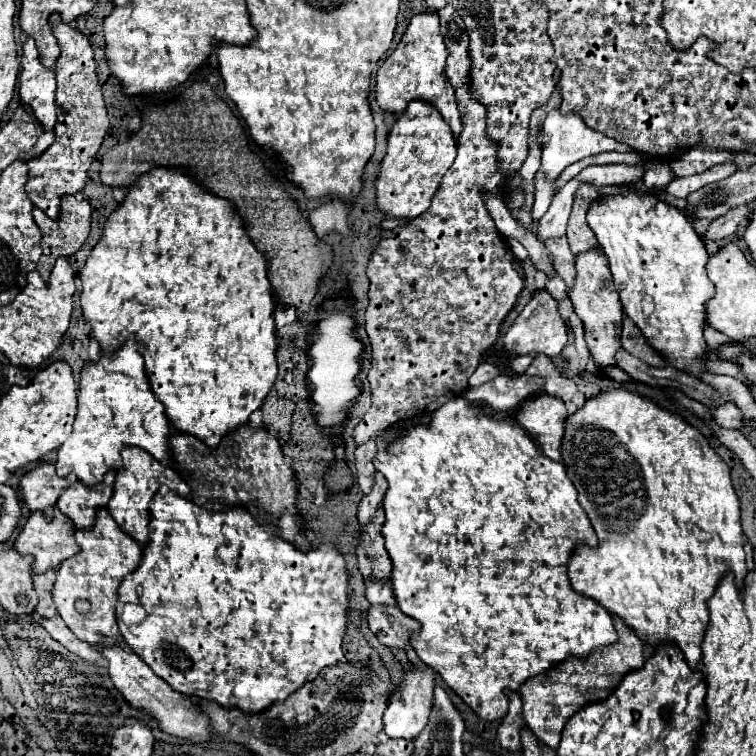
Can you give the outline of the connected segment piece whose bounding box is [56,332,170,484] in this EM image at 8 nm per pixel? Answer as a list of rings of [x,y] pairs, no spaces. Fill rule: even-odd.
[[[124,332],[124,342],[116,352],[100,352],[96,362],[86,362],[78,382],[74,430],[58,448],[58,476],[68,476],[72,472],[84,484],[98,484],[110,468],[122,468],[120,450],[126,444],[144,448],[156,460],[170,466],[170,456],[166,456],[166,432],[170,432],[170,422],[162,402],[158,402],[150,392],[144,360],[134,344],[134,336]]]

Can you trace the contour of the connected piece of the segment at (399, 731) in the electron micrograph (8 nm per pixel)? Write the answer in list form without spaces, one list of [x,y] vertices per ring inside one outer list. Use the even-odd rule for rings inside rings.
[[[416,668],[408,672],[400,688],[390,696],[384,712],[384,732],[390,738],[414,740],[428,724],[432,712],[434,672]]]

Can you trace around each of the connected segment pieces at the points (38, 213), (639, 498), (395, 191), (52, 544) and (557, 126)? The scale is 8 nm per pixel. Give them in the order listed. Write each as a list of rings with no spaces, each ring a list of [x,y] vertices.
[[[78,194],[76,196],[62,196],[60,214],[58,214],[56,220],[50,220],[40,208],[32,210],[32,216],[34,216],[34,220],[36,220],[36,224],[38,224],[40,232],[42,232],[42,242],[40,242],[42,256],[40,256],[40,262],[38,262],[36,270],[40,272],[40,276],[44,280],[48,280],[48,276],[52,272],[52,266],[54,266],[58,256],[72,256],[84,244],[84,240],[90,234],[90,212],[92,212],[90,204]]]
[[[612,388],[606,392],[600,392],[594,398],[588,398],[582,408],[578,408],[574,414],[568,414],[566,424],[564,424],[564,438],[562,438],[562,462],[568,470],[570,480],[574,482],[578,490],[578,500],[582,508],[586,510],[596,536],[598,536],[598,546],[590,548],[586,544],[578,544],[578,548],[570,554],[568,560],[568,576],[572,580],[572,586],[576,592],[582,592],[584,596],[590,596],[598,600],[608,612],[618,614],[626,620],[630,628],[642,636],[642,640],[650,646],[660,644],[664,638],[676,640],[676,644],[682,648],[686,662],[692,668],[698,668],[700,662],[700,644],[704,640],[704,632],[708,626],[708,598],[714,594],[718,582],[726,574],[726,570],[732,570],[736,576],[736,584],[742,584],[742,580],[748,574],[746,568],[746,554],[744,554],[744,542],[742,542],[742,526],[740,526],[740,506],[738,506],[738,496],[734,492],[732,480],[730,480],[730,468],[726,462],[714,452],[710,446],[708,438],[694,426],[690,426],[680,414],[674,414],[670,410],[660,408],[652,398],[638,394],[636,390],[626,390],[626,388]]]
[[[422,100],[408,104],[388,134],[388,152],[378,168],[376,206],[390,218],[412,220],[428,210],[442,176],[456,158],[456,140],[440,112]]]
[[[54,508],[54,518],[50,522],[46,520],[44,512],[32,512],[30,518],[26,520],[20,536],[16,538],[14,548],[20,554],[34,556],[34,562],[32,562],[34,574],[42,574],[42,572],[46,572],[50,568],[58,568],[58,564],[62,560],[66,560],[66,558],[74,556],[74,552],[78,552],[78,544],[74,540],[74,524],[58,508]]]
[[[558,110],[550,112],[550,116],[546,118],[542,130],[546,134],[546,142],[544,142],[544,148],[542,148],[542,166],[534,176],[534,188],[536,188],[534,206],[532,206],[532,218],[534,220],[540,220],[546,214],[546,210],[550,208],[552,198],[554,198],[552,184],[562,174],[564,168],[568,168],[570,164],[574,164],[574,162],[578,162],[586,156],[594,156],[594,154],[600,154],[600,152],[606,152],[606,150],[616,150],[616,152],[634,151],[627,144],[616,142],[616,140],[608,138],[606,134],[602,134],[598,130],[592,130],[590,126],[584,124],[584,120],[580,116],[574,116],[574,114],[562,116]]]

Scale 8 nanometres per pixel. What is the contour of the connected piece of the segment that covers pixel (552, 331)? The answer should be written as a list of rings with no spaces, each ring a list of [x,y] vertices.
[[[538,290],[532,296],[532,300],[526,304],[526,308],[520,312],[520,316],[514,320],[510,330],[506,332],[504,346],[518,356],[546,354],[546,356],[554,358],[566,346],[566,340],[568,340],[568,330],[566,330],[566,322],[562,320],[562,316],[558,312],[558,302],[550,296],[548,290]]]

